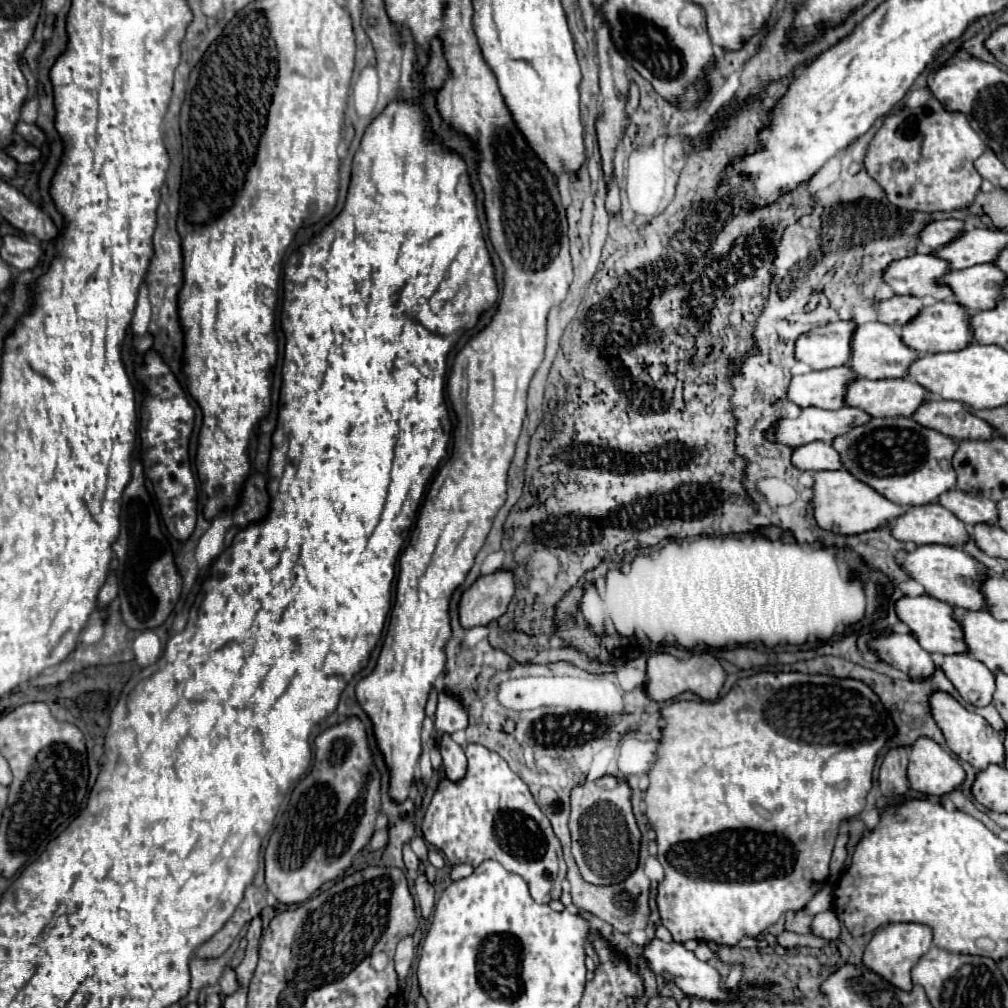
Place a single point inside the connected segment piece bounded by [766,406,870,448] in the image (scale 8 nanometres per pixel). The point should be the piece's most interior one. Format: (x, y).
(813, 424)

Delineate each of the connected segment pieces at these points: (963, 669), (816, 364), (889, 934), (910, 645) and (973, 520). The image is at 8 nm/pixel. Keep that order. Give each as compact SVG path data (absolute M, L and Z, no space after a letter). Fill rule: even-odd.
M968 652L944 656L940 668L966 702L974 706L986 706L992 702L994 674Z
M832 322L806 332L796 340L796 360L808 364L812 370L844 366L850 358L850 336L854 326L854 322Z
M888 924L880 932L874 934L870 944L864 950L864 966L878 972L882 978L892 982L894 986L902 990L912 990L912 980L910 980L910 970L916 964L920 956L928 952L932 946L932 930L924 924Z
M888 634L870 640L872 652L896 670L902 670L910 678L930 676L934 662L926 650L920 648L912 634Z
M952 488L952 492L944 492L944 496L940 496L938 500L944 508L948 508L958 520L962 520L964 524L994 524L998 520L998 510L996 504L984 496L978 494L970 494L970 492L962 492L958 488Z

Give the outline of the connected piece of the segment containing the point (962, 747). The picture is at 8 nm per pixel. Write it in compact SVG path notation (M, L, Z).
M936 690L932 694L932 718L936 720L936 724L940 726L940 730L944 732L944 738L950 746L950 750L970 762L976 770L986 768L988 764L1004 764L1004 746L1002 746L1002 734L996 732L982 716L968 712L956 698L952 698L948 692L940 692Z

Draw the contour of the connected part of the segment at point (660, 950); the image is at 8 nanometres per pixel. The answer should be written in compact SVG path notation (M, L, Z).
M654 938L642 948L642 958L648 964L648 970L654 970L656 976L662 976L664 980L672 980L684 994L696 996L702 1000L714 1000L714 1002L728 1002L734 998L732 990L722 990L722 980L716 968L712 968L708 962L700 962L694 952L688 952L682 944L678 942L662 942Z

